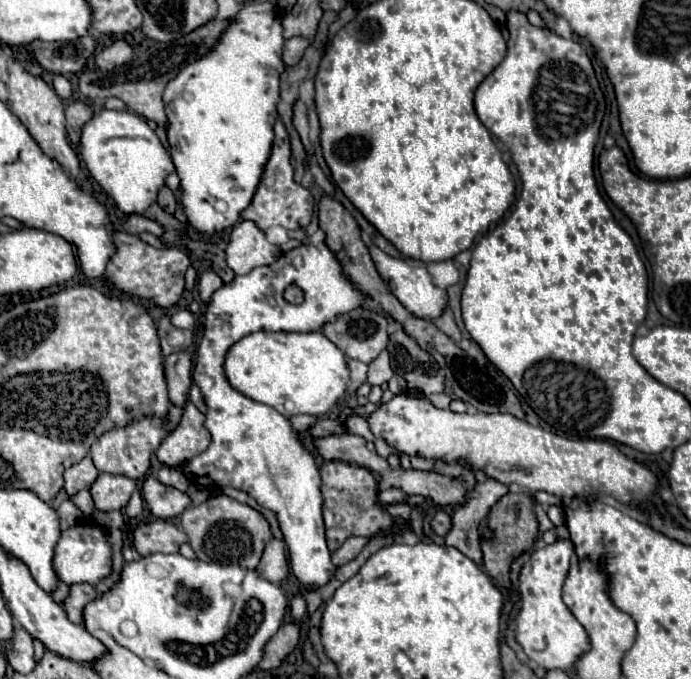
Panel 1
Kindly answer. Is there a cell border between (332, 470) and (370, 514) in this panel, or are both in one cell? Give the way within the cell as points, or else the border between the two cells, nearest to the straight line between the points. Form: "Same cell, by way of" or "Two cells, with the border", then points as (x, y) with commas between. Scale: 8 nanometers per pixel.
Same cell, by way of (336, 478), (354, 494)

